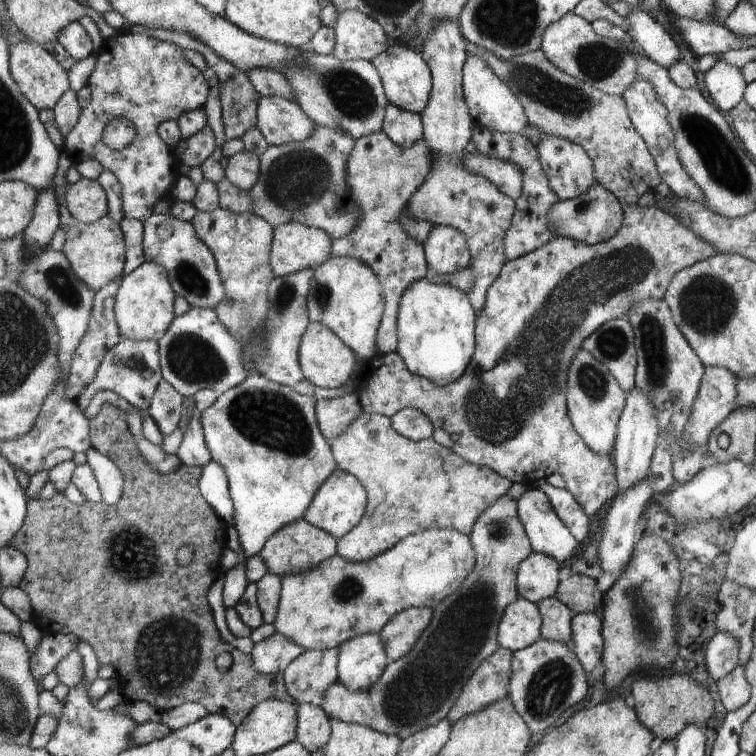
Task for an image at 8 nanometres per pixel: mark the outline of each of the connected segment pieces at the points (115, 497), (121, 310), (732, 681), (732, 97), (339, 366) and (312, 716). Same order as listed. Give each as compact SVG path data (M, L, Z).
M93 447L86 453L87 464L91 470L94 470L99 490L101 490L102 503L117 504L123 495L123 474L113 461Z
M146 262L131 274L125 274L116 296L115 309L122 340L159 342L175 320L176 296L168 272L158 264Z
M737 665L716 683L719 700L726 712L741 708L750 697L750 688L744 677L744 666Z
M717 61L703 76L705 88L719 110L729 112L741 99L745 81L741 71L723 61Z
M310 323L307 332L303 335L298 355L301 370L307 380L322 389L341 390L353 375L359 373L355 360L356 352L347 346L331 327L323 323Z
M309 703L298 706L298 741L311 754L323 751L330 744L332 720L320 706Z

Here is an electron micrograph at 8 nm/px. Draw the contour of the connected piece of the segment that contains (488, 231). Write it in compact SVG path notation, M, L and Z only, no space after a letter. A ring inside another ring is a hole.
M443 19L430 30L424 40L421 54L431 67L434 90L429 104L422 112L424 138L432 155L430 173L406 205L406 214L434 225L449 225L459 229L470 251L470 265L474 272L473 286L467 294L471 306L480 314L485 304L486 290L498 278L504 257L504 235L511 224L514 199L507 198L483 175L464 167L464 152L469 147L473 122L463 100L463 63L465 46L460 22Z

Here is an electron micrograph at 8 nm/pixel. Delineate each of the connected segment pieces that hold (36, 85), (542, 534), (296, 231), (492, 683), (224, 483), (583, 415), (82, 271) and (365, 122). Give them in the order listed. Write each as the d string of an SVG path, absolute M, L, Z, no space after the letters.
M27 41L12 44L10 46L10 69L22 93L39 110L53 110L62 100L63 95L72 90L68 72L63 70L63 66L39 43Z
M528 486L527 490L515 501L517 513L522 525L525 527L526 535L531 548L536 553L547 555L554 558L558 563L568 558L582 545L573 538L573 535L567 530L567 527L559 520L559 517L553 512L549 499L542 491Z
M290 222L274 227L271 251L276 277L290 277L309 267L317 268L332 254L330 234L317 227Z
M499 647L463 683L463 692L449 713L449 720L457 722L462 716L498 701L507 694L510 680L510 666L513 654Z
M212 460L202 473L199 486L203 496L229 526L236 525L234 500L223 465Z
M579 349L569 365L566 378L566 413L583 444L596 455L607 455L613 448L616 422L624 405L625 393L609 371L588 352Z
M61 153L59 158L59 168L53 182L60 202L61 227L65 232L66 241L63 251L67 255L73 270L86 285L93 291L98 293L102 288L109 286L113 281L117 281L119 277L124 276L126 270L126 235L123 232L120 222L117 222L111 215L102 218L96 223L85 224L79 222L71 211L67 208L67 178L65 178L66 170L73 164L72 160L65 154Z
M306 47L303 52L306 60L303 63L293 61L287 67L280 69L293 84L293 90L299 106L314 120L317 125L332 129L341 129L356 141L370 134L384 130L386 108L390 102L377 67L369 61L345 61L334 54L322 55Z

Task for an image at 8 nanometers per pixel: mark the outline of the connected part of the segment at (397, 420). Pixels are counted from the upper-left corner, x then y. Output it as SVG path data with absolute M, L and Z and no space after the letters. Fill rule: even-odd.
M414 408L403 409L390 419L395 430L412 441L431 439L433 430L436 428L432 420L426 414L423 414L423 411Z

